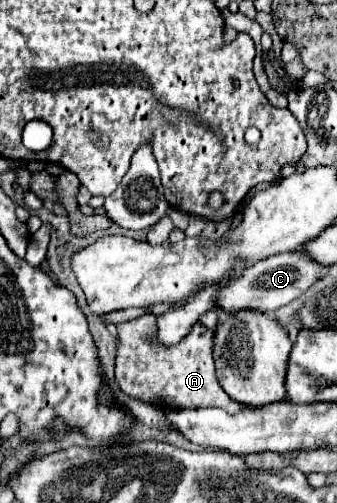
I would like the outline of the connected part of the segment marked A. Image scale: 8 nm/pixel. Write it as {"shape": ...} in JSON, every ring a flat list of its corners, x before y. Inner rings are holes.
{"shape":[[149,313,117,325,115,381,125,395,163,409,221,407,227,413,239,413,247,405,233,401,219,385,211,349,213,331,201,323,197,323,177,345,161,345,157,341,157,315]]}

